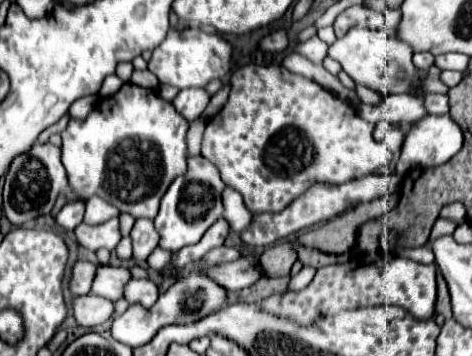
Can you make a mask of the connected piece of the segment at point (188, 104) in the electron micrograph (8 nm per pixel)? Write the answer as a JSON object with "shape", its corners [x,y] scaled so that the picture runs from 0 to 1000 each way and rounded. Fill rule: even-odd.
{"shape":[[[394,247],[394,253],[377,258],[377,270],[364,281],[364,292],[394,337],[407,343],[428,320],[441,281],[445,281],[445,270],[436,264],[432,247]]]}

